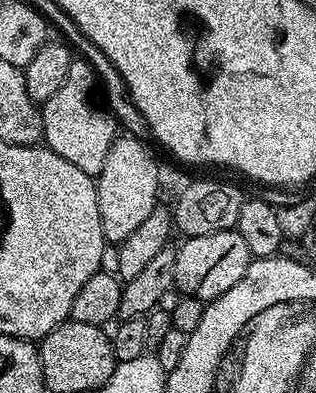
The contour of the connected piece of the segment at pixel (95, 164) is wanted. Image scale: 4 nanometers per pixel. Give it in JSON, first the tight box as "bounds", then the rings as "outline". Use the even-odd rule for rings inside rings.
{"bounds":[41,60,117,176],"outline":[[[73,60],[61,88],[57,88],[57,92],[53,92],[41,106],[43,142],[47,149],[69,160],[73,168],[81,168],[81,172],[92,176],[105,168],[105,156],[109,156],[109,148],[117,137],[117,123],[110,109],[95,103],[95,90],[97,94],[95,70],[86,60]]]}

